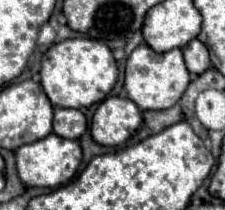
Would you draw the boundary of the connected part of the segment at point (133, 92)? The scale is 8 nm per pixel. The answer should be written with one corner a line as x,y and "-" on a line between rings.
140,44
126,60
124,88
128,90
128,98
134,100
140,110
166,110
174,106
186,92
188,84
190,84
190,72
186,70
180,48
160,54
154,52
150,46

